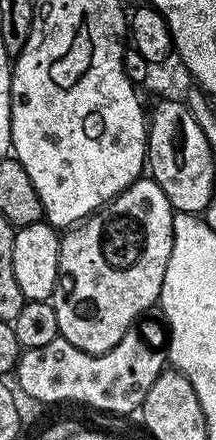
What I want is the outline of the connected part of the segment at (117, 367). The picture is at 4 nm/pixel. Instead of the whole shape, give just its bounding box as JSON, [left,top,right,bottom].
[16,314,168,413]

